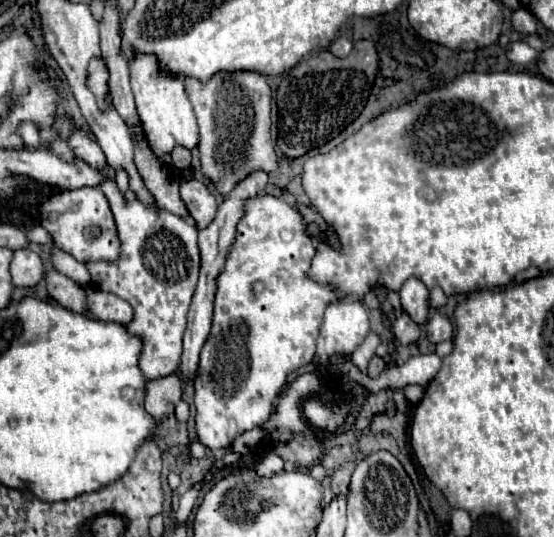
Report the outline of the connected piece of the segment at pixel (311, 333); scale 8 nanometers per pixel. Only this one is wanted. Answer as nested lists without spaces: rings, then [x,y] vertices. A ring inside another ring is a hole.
[[[271,195],[247,199],[245,215],[237,223],[235,241],[229,249],[225,267],[217,277],[211,337],[207,337],[207,345],[203,345],[203,367],[199,365],[195,379],[197,439],[209,449],[229,447],[237,435],[265,423],[287,375],[313,359],[323,311],[331,301],[341,297],[337,291],[317,285],[307,277],[313,253],[313,241],[305,235],[301,215],[291,205]]]

